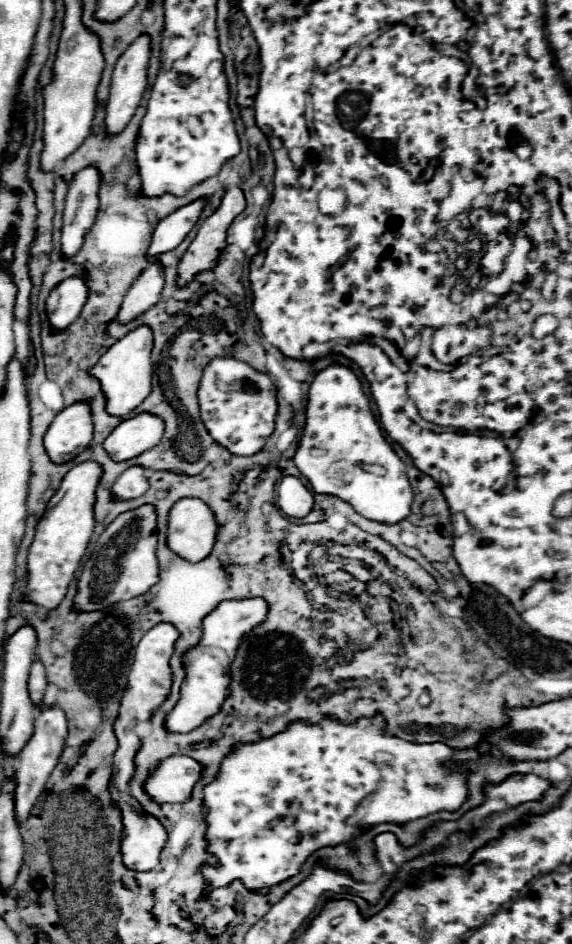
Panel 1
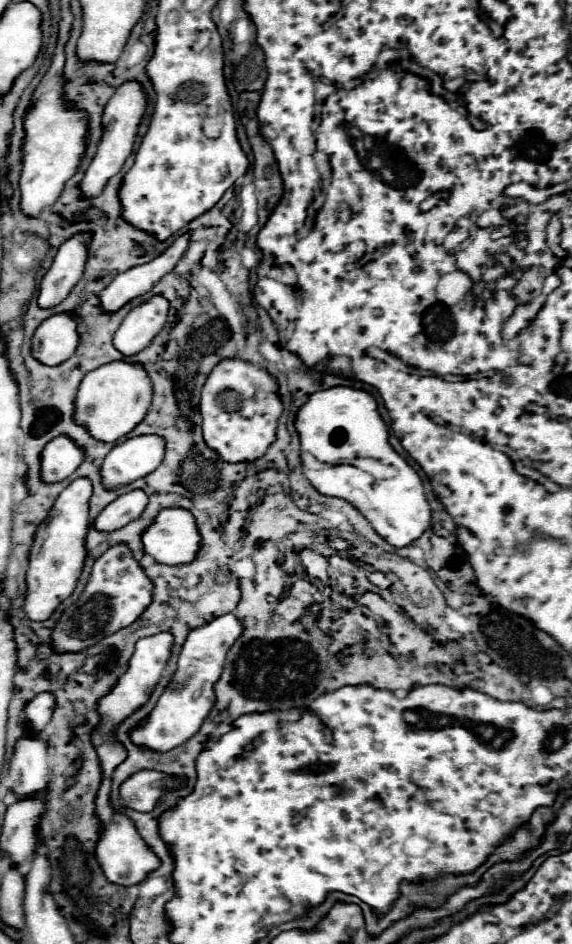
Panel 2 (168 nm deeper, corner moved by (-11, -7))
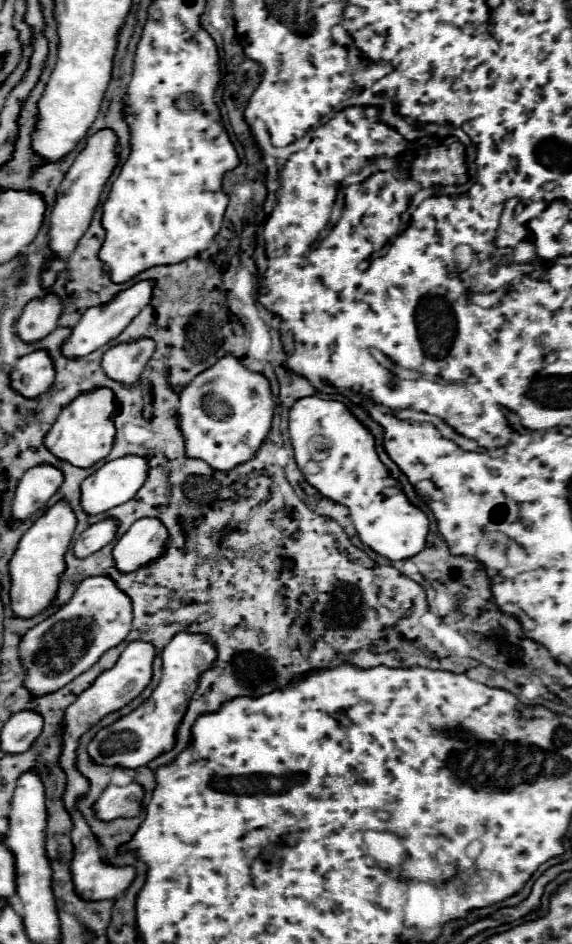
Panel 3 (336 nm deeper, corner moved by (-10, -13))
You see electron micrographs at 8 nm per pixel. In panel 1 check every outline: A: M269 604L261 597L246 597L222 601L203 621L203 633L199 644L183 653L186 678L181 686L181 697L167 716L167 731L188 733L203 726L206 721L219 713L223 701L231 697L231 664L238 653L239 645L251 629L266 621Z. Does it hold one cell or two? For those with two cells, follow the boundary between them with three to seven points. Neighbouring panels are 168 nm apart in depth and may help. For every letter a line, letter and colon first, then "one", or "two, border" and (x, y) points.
A: one

